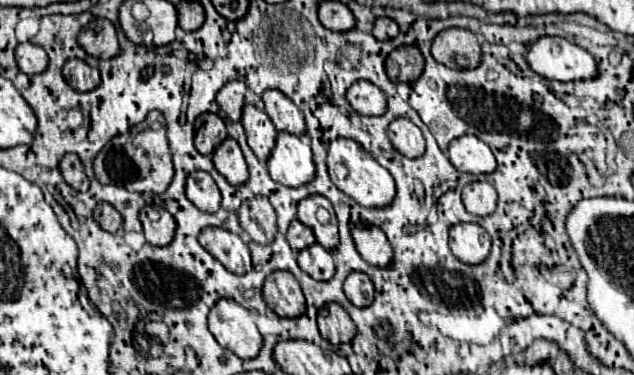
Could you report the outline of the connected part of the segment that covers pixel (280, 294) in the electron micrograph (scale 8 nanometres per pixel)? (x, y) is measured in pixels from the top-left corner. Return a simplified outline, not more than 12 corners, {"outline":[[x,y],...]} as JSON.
{"outline":[[291,272],[263,284],[267,306],[283,318],[305,314],[305,296]]}

